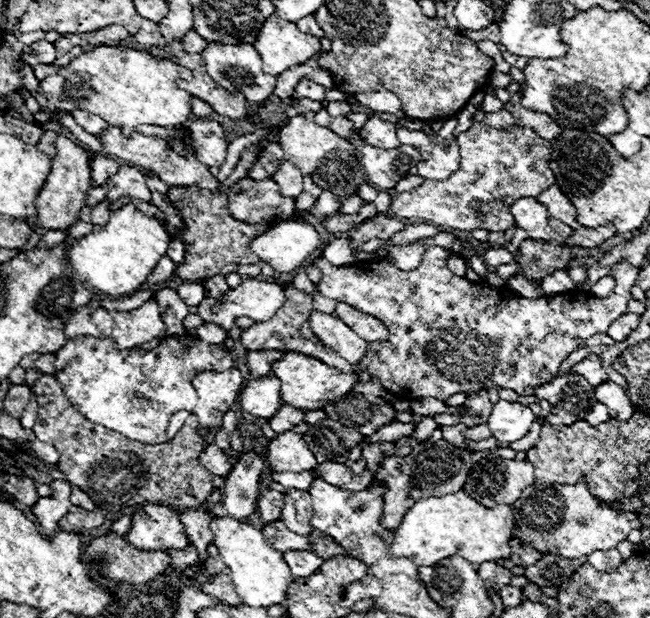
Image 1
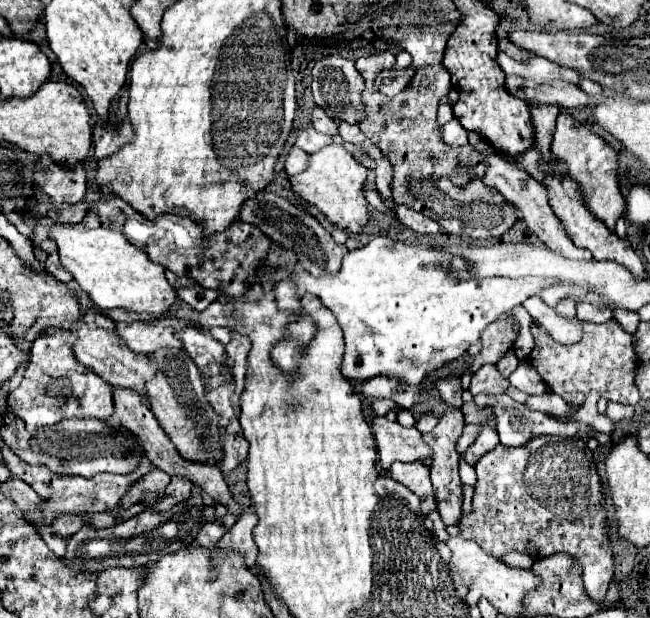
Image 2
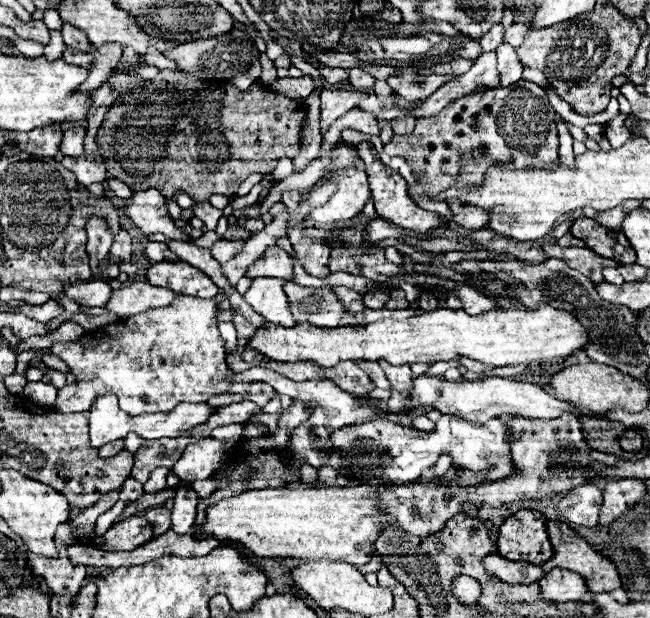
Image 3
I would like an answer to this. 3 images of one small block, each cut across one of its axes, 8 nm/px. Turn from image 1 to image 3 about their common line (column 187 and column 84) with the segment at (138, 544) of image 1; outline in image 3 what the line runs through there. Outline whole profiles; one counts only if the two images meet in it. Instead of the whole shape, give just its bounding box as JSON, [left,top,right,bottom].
[78,516,154,552]

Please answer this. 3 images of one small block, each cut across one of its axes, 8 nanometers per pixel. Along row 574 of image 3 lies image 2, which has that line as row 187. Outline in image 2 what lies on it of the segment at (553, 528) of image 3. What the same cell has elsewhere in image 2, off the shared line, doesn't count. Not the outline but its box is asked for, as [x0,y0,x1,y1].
[552,114,624,228]

